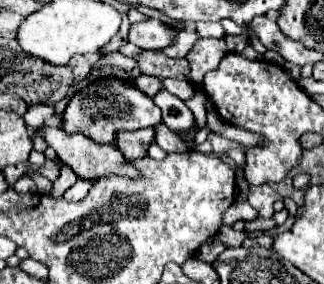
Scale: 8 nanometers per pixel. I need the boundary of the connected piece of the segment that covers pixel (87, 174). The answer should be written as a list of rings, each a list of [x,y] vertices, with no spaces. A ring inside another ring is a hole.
[[[61,124],[57,126],[39,126],[37,132],[47,140],[47,144],[57,152],[57,156],[69,164],[75,174],[79,178],[101,178],[101,176],[109,176],[109,174],[119,174],[119,176],[129,176],[129,178],[135,178],[137,172],[127,166],[127,162],[123,160],[123,154],[115,148],[115,146],[105,146],[105,144],[99,144],[99,142],[93,142],[91,138],[85,138],[85,134],[65,134],[65,130],[61,130]]]

